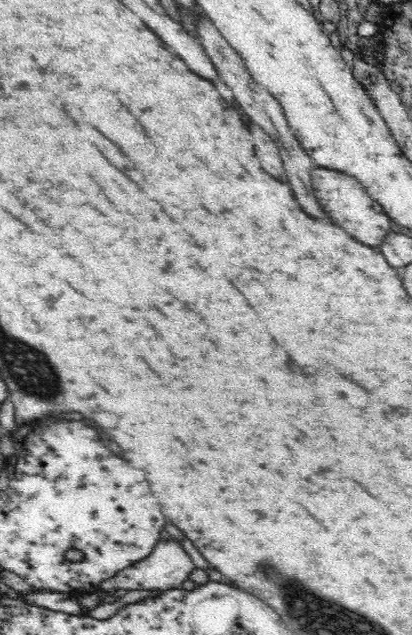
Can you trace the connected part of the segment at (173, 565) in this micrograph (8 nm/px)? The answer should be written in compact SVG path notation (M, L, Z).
M162 539L154 547L152 554L133 564L130 568L121 570L115 577L104 581L99 589L104 588L112 592L114 588L126 588L126 590L151 591L166 587L180 587L181 583L189 581L194 574L200 573L200 569L194 565L190 555L186 552L180 540Z

